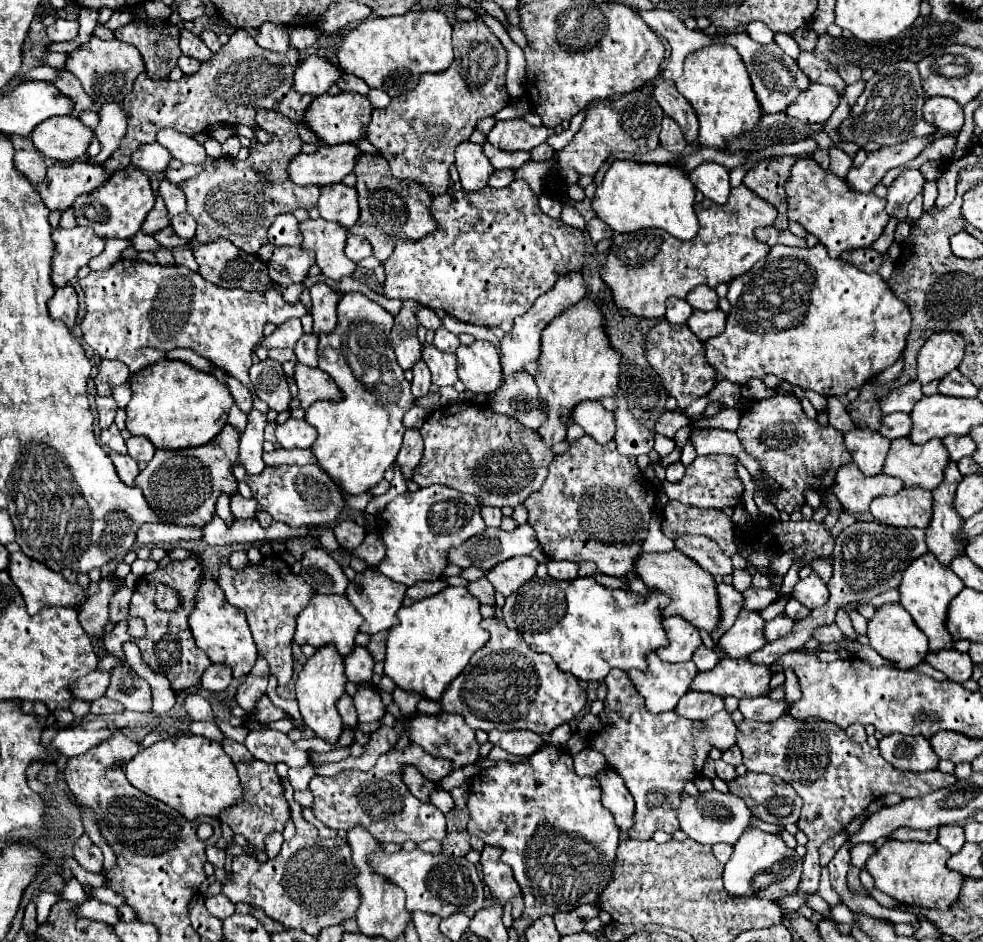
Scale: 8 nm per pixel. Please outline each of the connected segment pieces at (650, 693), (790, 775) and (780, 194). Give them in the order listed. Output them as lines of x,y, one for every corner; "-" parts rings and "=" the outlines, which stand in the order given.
655,652
647,656
647,674
629,672
631,682
645,698
647,710
651,714
673,710
679,698
689,690
693,678
697,676
697,666
693,662
671,664
663,662
=
791,714
781,716
775,722
755,722
755,720
743,720
737,726
737,746
743,752
743,764
749,772
765,772
765,774
773,774
779,776
781,780
787,780
797,794
803,798
803,810
799,816
797,826
807,834
809,842
807,842
807,854
803,858
803,876
799,882
799,890
791,896
785,896
781,900
777,900
777,906
781,908
781,912
797,912
807,919
811,919
812,911
805,903
805,896
813,894
819,886
819,874
821,874
821,864
819,864
819,856
817,850
819,846
829,840
831,836
839,834
847,824
851,824
859,814
863,814
863,810
877,798
895,792
903,798
913,798
913,796
923,796
927,792
935,792
943,786
951,786
955,784
955,774
945,774
941,770
931,770
927,774
913,774
913,772
901,772
895,766
891,766
881,754
879,748
871,748
867,742
857,744
853,742
843,728
839,728
837,724
831,724
827,720
797,720
=
783,156
783,158
763,160
757,168
749,170
749,174
743,180
743,184
749,190
753,190
757,196
761,196
763,200
767,200
769,204
773,204
777,208
779,216
773,224
777,230
785,230
789,226
783,184
789,178
789,170
795,162
797,162
797,156

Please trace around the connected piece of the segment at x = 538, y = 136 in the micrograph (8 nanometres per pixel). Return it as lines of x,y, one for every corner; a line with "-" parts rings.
523,118
515,120
503,120
497,122
491,132
487,134
487,140
497,146
499,150
525,150
529,152
531,148
539,146
545,142
549,136
553,136
555,130
545,128
545,126
531,126

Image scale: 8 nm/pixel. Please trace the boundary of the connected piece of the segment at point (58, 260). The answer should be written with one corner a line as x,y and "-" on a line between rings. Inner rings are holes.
75,226
71,230
55,228
53,242
55,242
55,254
53,254
51,276
57,288
67,286
69,280
77,276
77,270
87,266
89,260
99,256
105,248
103,238
95,236
91,228
81,226

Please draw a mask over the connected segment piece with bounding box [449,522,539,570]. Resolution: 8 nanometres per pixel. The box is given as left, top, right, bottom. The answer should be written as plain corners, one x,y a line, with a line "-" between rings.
529,522
511,532
501,528
487,528
485,536
475,536
475,540
469,540
463,544
463,548
453,548
449,564
457,564
461,568
479,566
491,570
495,564
513,556
531,554
535,548
539,548
539,542

